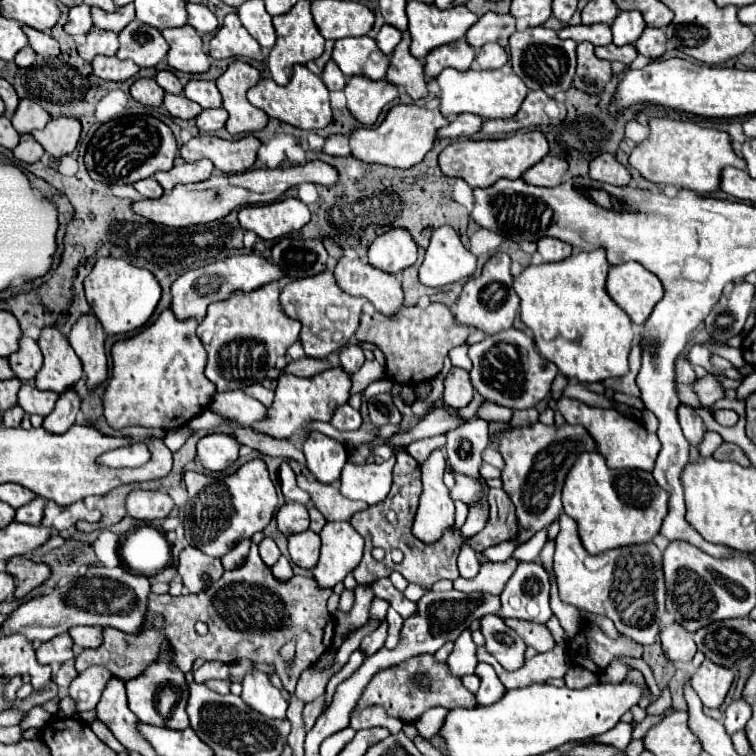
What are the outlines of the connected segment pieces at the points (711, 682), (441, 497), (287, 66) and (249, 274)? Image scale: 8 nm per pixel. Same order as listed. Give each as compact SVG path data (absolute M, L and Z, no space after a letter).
M704 659L704 663L692 675L690 685L706 707L718 709L724 703L724 697L732 681L734 681L732 669L722 669L722 665L714 665L710 659Z
M434 449L422 463L422 495L412 533L424 543L434 543L454 523L454 501L442 481L444 469L446 457L442 449Z
M298 1L298 5L294 5L294 9L290 9L286 15L278 15L272 19L274 29L276 29L276 45L270 51L268 57L268 69L272 73L272 79L278 85L286 85L292 77L292 67L296 63L308 63L316 57L322 55L324 51L324 37L318 33L318 27L314 25L312 13L310 13L310 1Z
M234 255L224 261L216 261L210 265L202 265L196 269L186 271L172 283L172 313L180 319L196 319L198 323L206 317L208 305L226 299L234 291L254 291L270 281L276 281L284 277L282 269L272 265L266 259L260 259L256 255Z

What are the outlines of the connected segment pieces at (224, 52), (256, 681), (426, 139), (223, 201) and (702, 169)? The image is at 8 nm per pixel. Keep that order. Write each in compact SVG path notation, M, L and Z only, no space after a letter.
M228 13L210 41L210 55L214 59L226 57L252 57L262 61L258 41L240 25L236 13Z
M250 673L242 681L242 701L250 705L250 709L262 713L270 719L286 719L288 703L280 695L280 691L270 683L266 673Z
M394 105L384 121L376 127L358 127L352 133L348 133L350 151L352 157L364 161L364 163L380 163L400 169L410 169L416 163L424 159L424 155L432 149L432 143L436 139L436 131L440 127L448 125L448 119L440 115L438 109L424 109L418 105Z
M308 161L304 165L290 165L290 167L278 167L278 169L250 169L244 173L234 175L214 175L206 181L192 183L192 185L176 185L170 193L164 193L158 199L140 199L132 203L132 211L168 225L168 227L188 227L188 225L200 225L210 223L216 219L226 217L234 207L244 207L252 203L270 203L276 201L286 189L300 185L300 183L318 183L324 187L332 187L338 183L338 171L324 163L324 161Z
M650 119L650 135L630 153L630 167L634 167L648 181L674 185L680 189L690 189L698 195L706 195L720 189L722 169L746 169L746 161L742 161L742 157L732 151L730 137L724 131L706 129L688 121Z

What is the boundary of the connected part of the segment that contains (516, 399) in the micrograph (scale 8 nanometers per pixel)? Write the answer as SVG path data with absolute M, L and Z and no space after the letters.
M506 329L498 335L488 335L484 341L472 345L468 355L474 363L470 371L474 389L478 389L486 401L494 401L510 409L536 407L548 395L550 385L558 375L558 369L540 357L534 339L518 329Z

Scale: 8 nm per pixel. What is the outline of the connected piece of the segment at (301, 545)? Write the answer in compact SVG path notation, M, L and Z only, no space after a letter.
M302 531L288 537L288 551L290 559L304 569L312 569L318 563L320 555L320 535L314 531Z

